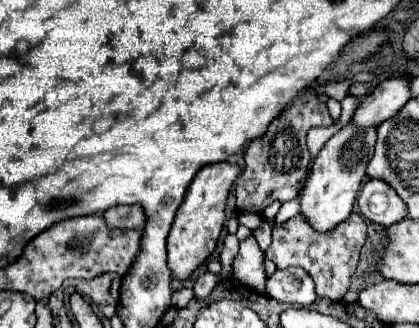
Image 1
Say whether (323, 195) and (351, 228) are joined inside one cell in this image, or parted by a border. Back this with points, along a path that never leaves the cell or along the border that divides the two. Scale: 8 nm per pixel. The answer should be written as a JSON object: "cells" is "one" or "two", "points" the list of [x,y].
{"cells":"two","points":[[318,232],[323,234],[330,233],[331,230],[335,229],[335,226],[347,220],[351,212],[356,209]]}

